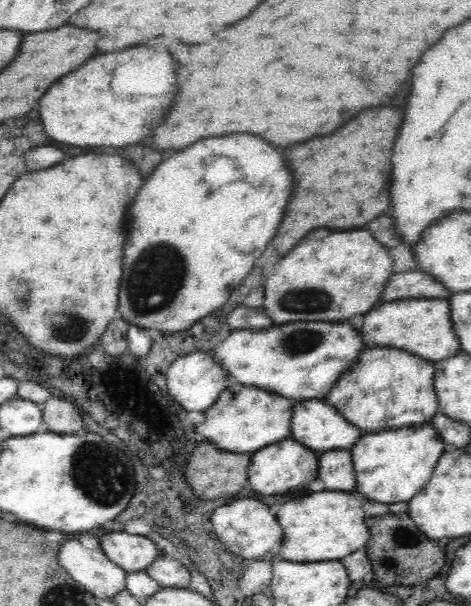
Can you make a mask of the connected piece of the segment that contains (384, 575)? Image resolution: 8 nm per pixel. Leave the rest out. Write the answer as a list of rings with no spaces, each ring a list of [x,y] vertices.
[[[388,512],[380,516],[366,517],[365,523],[370,531],[370,538],[364,549],[374,571],[374,586],[396,584],[417,589],[434,578],[444,566],[445,551],[438,547],[437,541],[430,540],[418,528],[407,512],[400,514]]]

